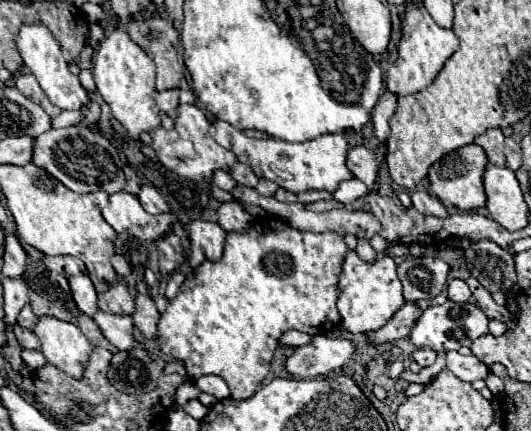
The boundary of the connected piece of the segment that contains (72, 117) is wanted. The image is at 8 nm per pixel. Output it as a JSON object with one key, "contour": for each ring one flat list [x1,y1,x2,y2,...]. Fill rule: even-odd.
{"contour":[[85,105,85,109,79,109,79,111,63,111,59,117,53,119,53,127,61,129,61,127,77,125,77,123,83,121,83,117,87,115,87,111,89,111,89,105]]}

